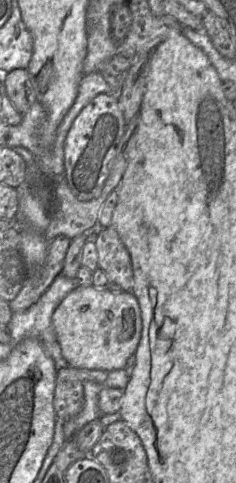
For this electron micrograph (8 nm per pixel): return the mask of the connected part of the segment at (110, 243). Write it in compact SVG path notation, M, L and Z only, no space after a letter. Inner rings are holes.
M107 227L97 232L95 246L98 253L98 267L109 281L124 291L133 287L133 270L128 250L117 232Z

